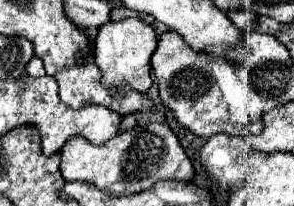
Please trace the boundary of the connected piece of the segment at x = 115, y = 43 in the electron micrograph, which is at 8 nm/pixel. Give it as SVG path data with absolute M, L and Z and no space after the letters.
M124 18L118 22L108 22L98 30L94 40L94 62L102 70L102 84L120 86L130 84L138 92L148 92L152 86L150 78L150 56L156 50L156 32L150 24L138 18Z

